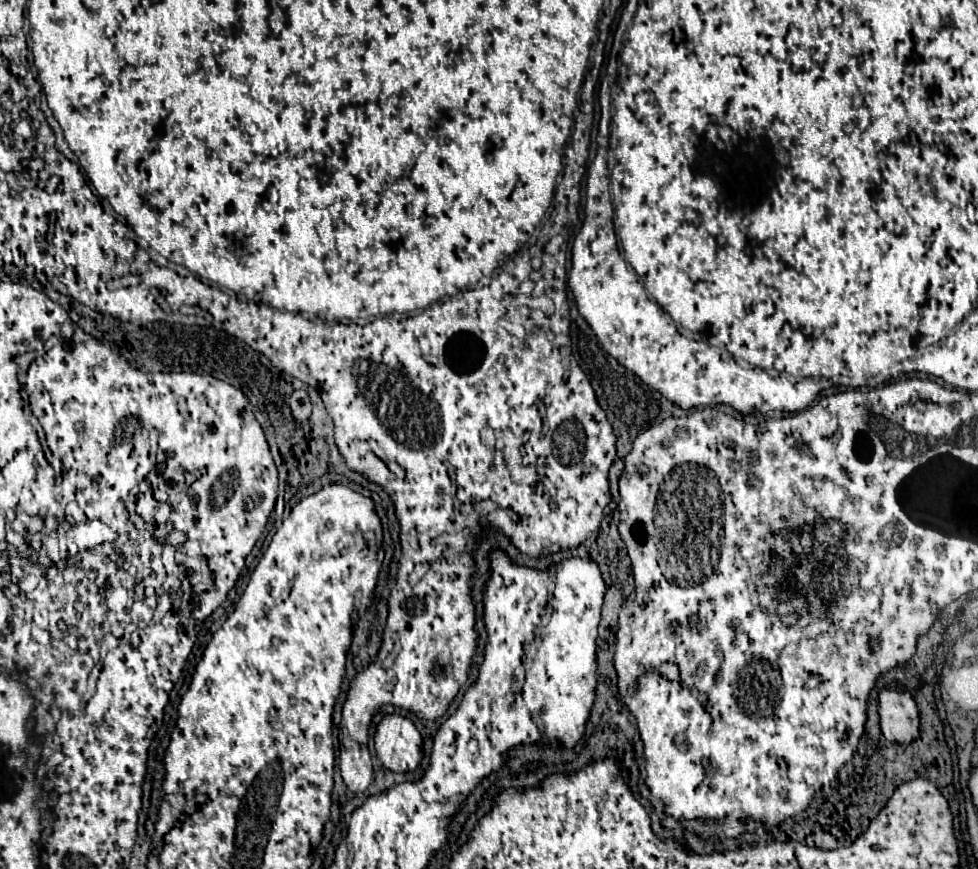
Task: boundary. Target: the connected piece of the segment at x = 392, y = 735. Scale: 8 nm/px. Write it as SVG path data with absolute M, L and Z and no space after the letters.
M384 716L376 726L374 744L376 756L392 772L414 770L422 760L422 736L406 716Z

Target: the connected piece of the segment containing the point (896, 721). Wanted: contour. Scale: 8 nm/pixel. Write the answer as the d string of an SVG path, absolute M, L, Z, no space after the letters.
M898 686L882 688L878 692L878 714L886 740L906 744L920 736L918 708L908 690L900 690Z

